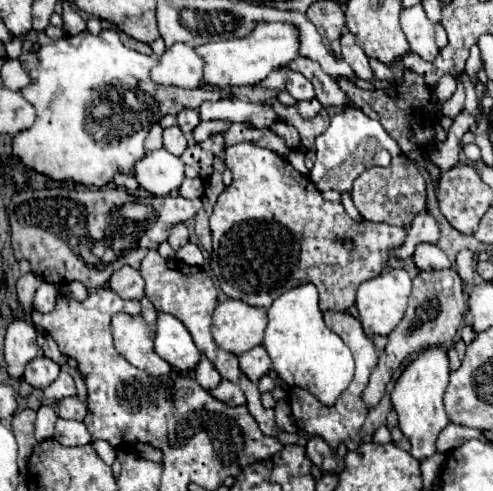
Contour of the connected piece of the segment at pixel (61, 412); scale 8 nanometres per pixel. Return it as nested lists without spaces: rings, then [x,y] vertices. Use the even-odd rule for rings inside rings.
[[[68,396],[68,400],[58,402],[58,416],[80,422],[86,416],[86,406],[80,402],[78,396]]]

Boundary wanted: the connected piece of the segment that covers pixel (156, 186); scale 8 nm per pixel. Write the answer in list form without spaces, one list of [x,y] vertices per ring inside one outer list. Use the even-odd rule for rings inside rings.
[[[160,148],[148,152],[142,160],[136,162],[136,180],[138,184],[154,196],[168,196],[172,190],[178,190],[184,180],[184,162],[178,156],[172,156],[168,150]]]

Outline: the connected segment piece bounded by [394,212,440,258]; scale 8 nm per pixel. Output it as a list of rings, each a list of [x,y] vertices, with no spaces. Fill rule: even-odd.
[[[420,212],[408,234],[406,234],[406,242],[394,250],[394,256],[396,258],[410,258],[414,254],[414,248],[416,244],[420,242],[430,242],[430,244],[436,244],[438,242],[438,236],[440,236],[440,228],[438,228],[438,222],[428,214],[428,212]]]

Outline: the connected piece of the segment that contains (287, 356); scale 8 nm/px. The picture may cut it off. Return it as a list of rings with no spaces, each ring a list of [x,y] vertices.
[[[302,284],[272,302],[268,308],[268,328],[262,346],[266,348],[276,374],[288,386],[310,390],[324,406],[332,406],[340,392],[348,388],[354,376],[354,358],[350,348],[322,320],[318,308],[318,290],[314,284]]]

